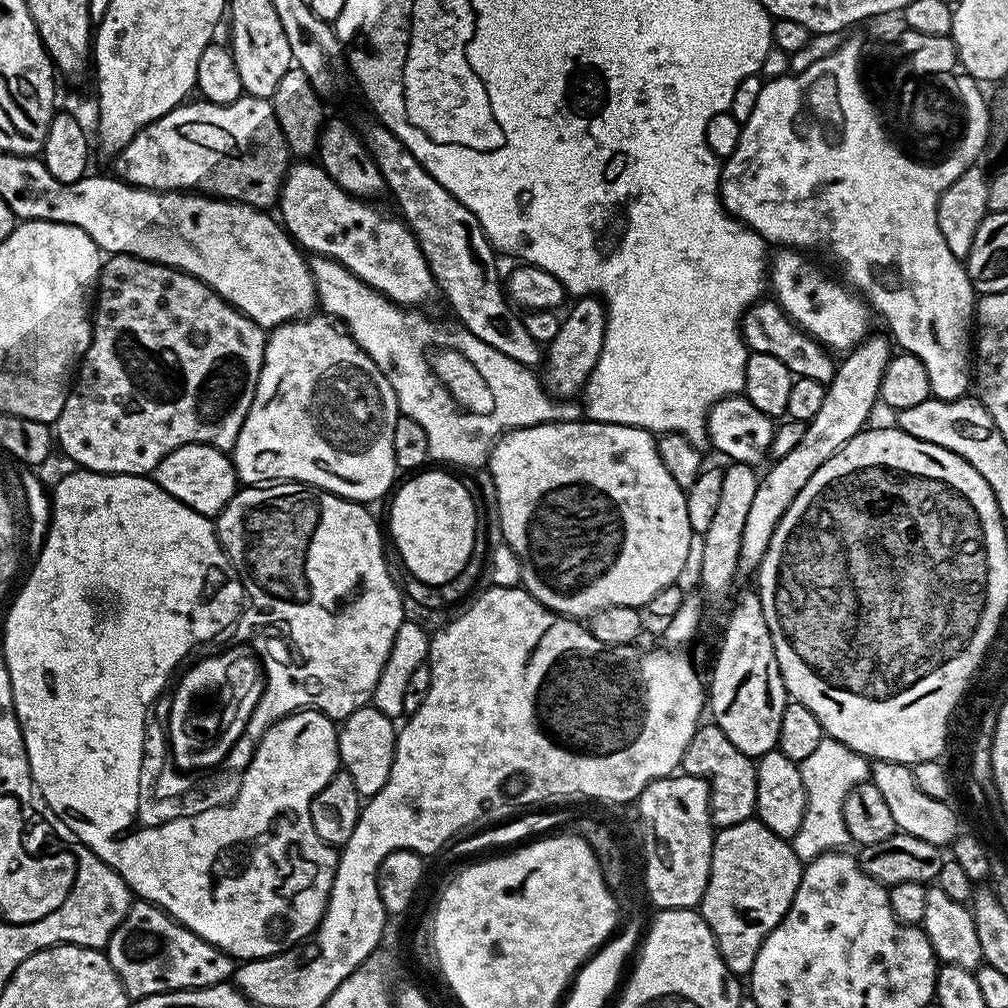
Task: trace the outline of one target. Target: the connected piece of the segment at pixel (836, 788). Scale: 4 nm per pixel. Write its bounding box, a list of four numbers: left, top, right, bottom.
[790,738,870,862]

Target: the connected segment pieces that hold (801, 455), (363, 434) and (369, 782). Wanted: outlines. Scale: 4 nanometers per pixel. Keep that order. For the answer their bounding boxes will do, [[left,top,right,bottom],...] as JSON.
[[739,334,894,573],[230,314,400,502],[336,706,398,797]]

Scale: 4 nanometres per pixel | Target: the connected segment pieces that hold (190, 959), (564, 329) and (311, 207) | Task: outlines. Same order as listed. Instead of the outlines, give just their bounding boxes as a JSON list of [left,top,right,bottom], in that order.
[[106,899,234,997],[542,298,607,398],[278,162,437,310]]

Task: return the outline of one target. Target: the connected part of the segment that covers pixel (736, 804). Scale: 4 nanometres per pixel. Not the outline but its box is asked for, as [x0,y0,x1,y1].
[683,722,756,829]

